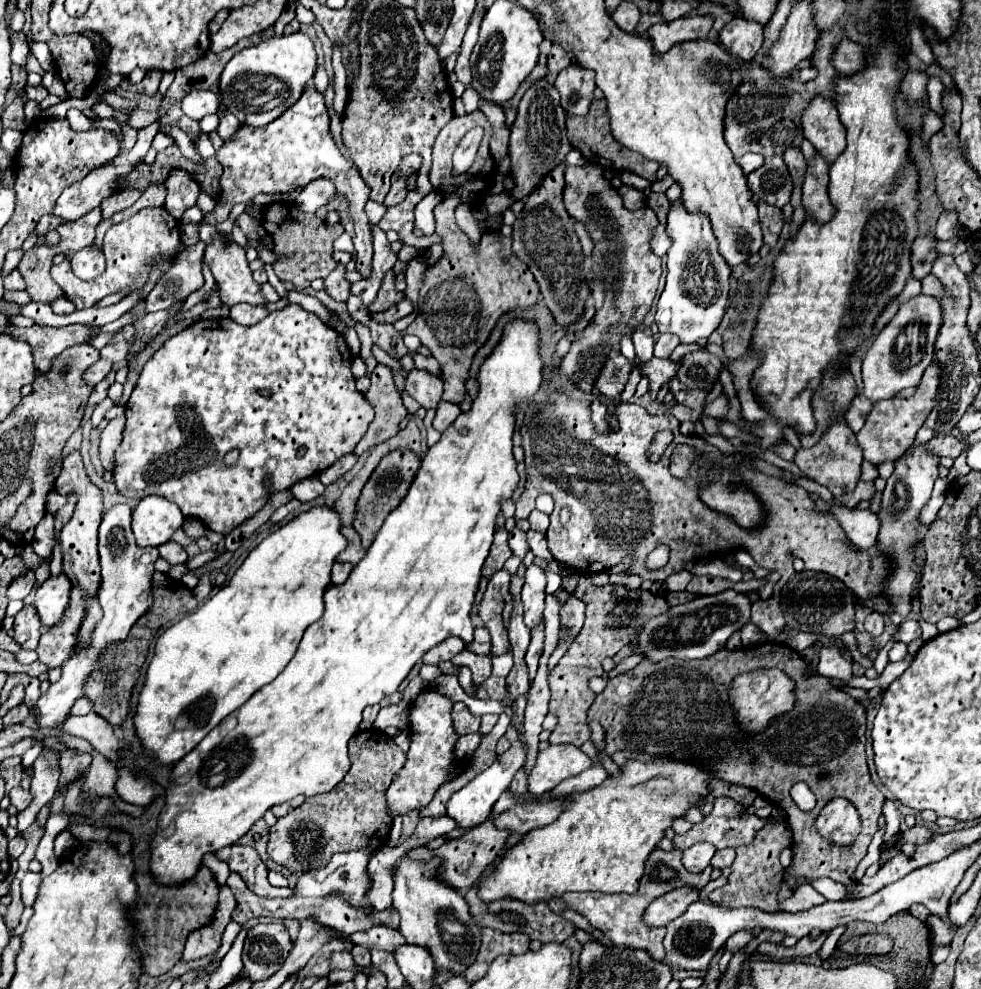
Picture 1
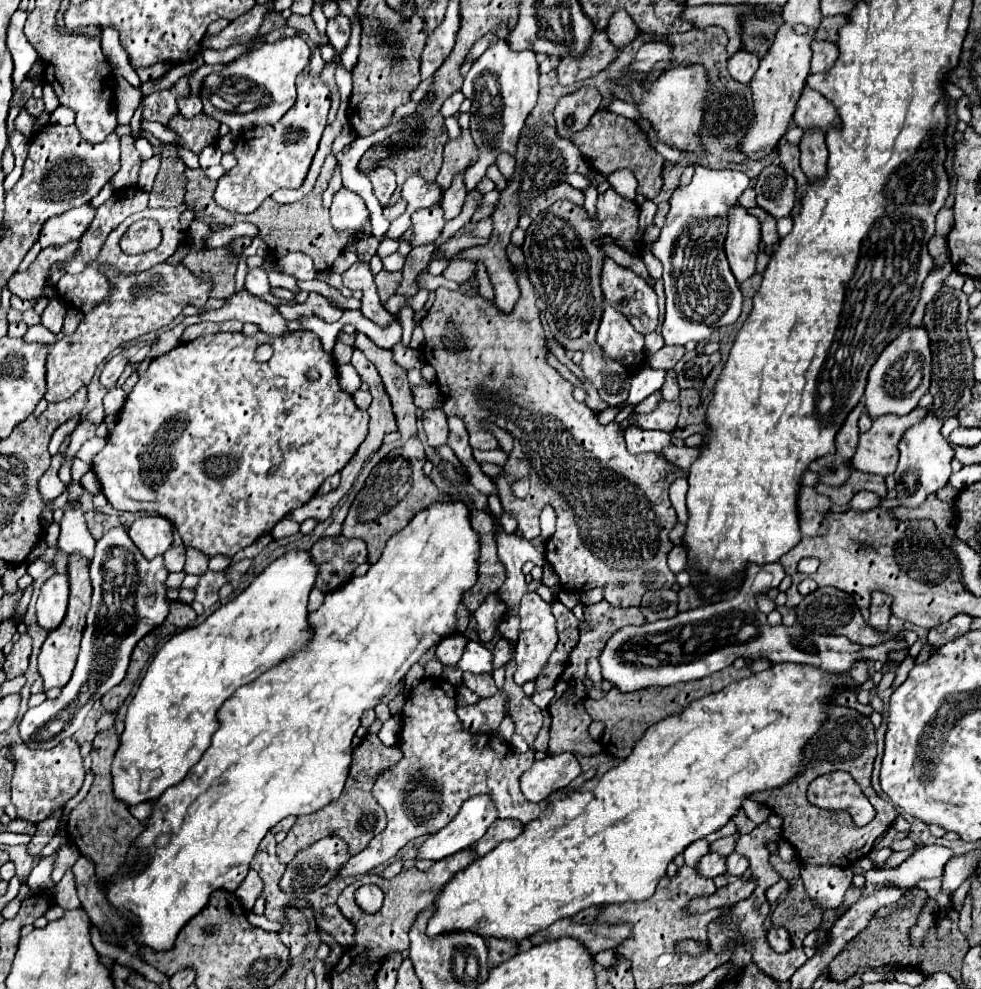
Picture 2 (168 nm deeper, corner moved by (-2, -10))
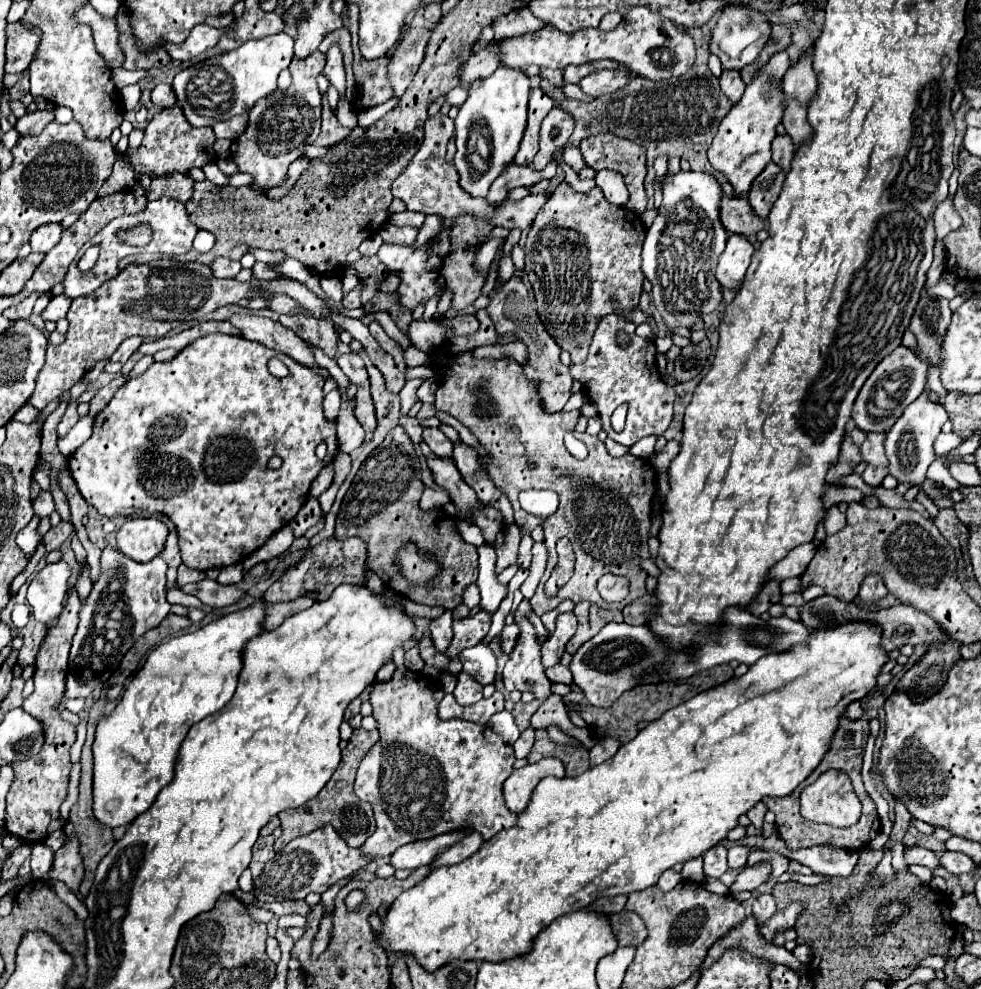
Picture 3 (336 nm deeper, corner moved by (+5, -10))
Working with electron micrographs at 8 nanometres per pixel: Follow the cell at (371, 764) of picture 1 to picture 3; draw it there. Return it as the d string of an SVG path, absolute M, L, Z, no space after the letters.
M357 728L353 730L353 736L349 738L349 744L347 748L343 750L343 758L341 758L341 764L339 768L335 770L335 776L327 782L327 788L323 788L323 792L319 792L319 796L315 796L315 800L309 800L309 804L303 804L299 806L297 810L287 810L287 812L281 812L279 818L281 818L281 828L283 828L283 834L281 838L275 840L275 852L283 850L289 840L293 838L299 838L299 836L305 836L305 834L311 834L313 830L321 828L321 824L331 824L337 834L351 846L351 848L359 848L375 830L375 816L373 816L373 808L369 802L361 802L355 792L353 792L353 782L355 782L355 774L357 774L357 768L363 760L363 756L379 742L379 732L367 732L363 728Z

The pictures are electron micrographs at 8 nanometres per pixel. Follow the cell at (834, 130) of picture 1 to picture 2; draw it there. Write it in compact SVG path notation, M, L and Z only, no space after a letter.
M804 88L802 96L798 98L798 112L794 112L794 122L806 130L812 126L822 128L824 132L828 130L828 126L838 124L838 114L836 108L816 90L812 88Z

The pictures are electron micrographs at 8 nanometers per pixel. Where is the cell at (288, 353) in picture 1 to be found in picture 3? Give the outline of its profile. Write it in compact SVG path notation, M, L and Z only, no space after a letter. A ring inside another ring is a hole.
M219 332L217 334L209 334L209 336L203 336L203 338L195 340L187 348L183 348L173 360L169 360L169 362L153 362L141 376L127 380L115 392L115 396L107 404L107 408L95 418L93 436L69 456L69 470L71 470L73 480L77 482L79 492L87 500L87 504L91 504L101 516L113 518L113 516L119 516L119 514L125 514L125 512L131 512L131 510L161 512L161 514L169 516L171 522L177 528L183 564L187 564L189 568L195 568L195 570L223 568L223 566L229 566L229 564L233 564L237 560L243 560L247 554L251 554L253 550L263 546L273 532L277 532L289 520L293 520L295 514L299 512L299 508L303 506L305 498L307 498L311 482L317 478L321 468L325 468L327 464L333 462L335 454L339 452L337 430L335 430L337 422L325 418L325 414L323 414L323 398L325 398L325 394L323 394L323 376L319 376L319 372L315 368L299 364L299 362L291 360L289 356L285 356L283 352L275 352L271 348L263 348L263 344L251 342L251 340L243 338L243 336L231 336L231 334L219 334ZM273 356L277 356L289 368L289 376L277 378L277 376L273 376L267 370L267 360L273 358ZM321 440L327 442L327 456L323 460L319 460L315 456L315 448L317 448L317 444ZM271 456L283 458L281 468L271 470L267 466L267 460Z

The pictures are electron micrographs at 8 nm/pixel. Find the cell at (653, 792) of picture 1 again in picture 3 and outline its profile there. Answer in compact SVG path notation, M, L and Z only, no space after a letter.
M847 622L837 628L817 630L817 632L813 632L811 640L807 640L807 644L799 644L791 652L765 656L763 660L749 666L747 674L743 674L739 678L731 678L729 682L725 682L721 686L709 688L709 690L693 696L691 700L667 710L661 718L649 722L631 742L623 744L611 760L607 760L595 768L589 768L587 772L583 772L575 778L567 778L567 776L565 778L543 778L539 782L539 786L535 788L527 810L523 810L523 814L519 814L519 820L513 828L501 830L499 834L495 834L471 858L467 858L455 866L441 866L441 868L433 870L423 882L419 882L411 890L405 890L393 902L393 906L389 908L387 918L383 922L383 934L377 936L379 944L383 944L383 948L391 950L391 952L415 954L419 964L431 972L441 968L443 964L451 962L453 958L499 962L499 960L507 960L511 956L529 952L531 940L559 916L587 908L601 896L631 894L631 892L655 886L659 876L665 870L673 868L679 862L683 864L683 862L707 852L719 840L723 840L727 836L727 832L739 824L737 818L741 814L745 814L751 806L755 806L763 796L791 794L817 768L817 764L823 760L823 756L829 748L831 736L835 734L839 716L845 712L849 702L865 698L875 688L877 674L879 674L881 666L889 660L887 652L883 652L883 648L879 646L879 640L881 640L881 628L873 622Z

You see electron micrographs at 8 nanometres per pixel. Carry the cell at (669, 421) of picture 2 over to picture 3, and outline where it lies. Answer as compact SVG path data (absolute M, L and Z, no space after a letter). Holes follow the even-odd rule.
M607 314L601 318L593 342L589 346L589 356L587 362L581 366L569 366L571 368L571 376L581 380L587 388L589 400L597 404L599 412L601 412L601 422L603 422L603 430L609 434L611 440L625 444L625 446L633 446L635 442L639 442L645 436L657 434L661 436L667 426L673 420L673 402L675 402L675 390L665 384L657 372L655 366L655 344L653 340L645 340L639 338L635 334L635 324L615 316L615 314ZM619 332L625 332L629 336L629 344L623 348L617 342ZM623 404L629 404L629 414L627 414L627 424L623 432L615 432L611 428L611 414L615 409Z

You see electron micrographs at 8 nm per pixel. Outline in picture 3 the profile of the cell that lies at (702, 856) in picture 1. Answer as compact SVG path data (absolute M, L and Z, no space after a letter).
M711 848L703 854L703 870L705 870L705 876L713 876L713 878L719 878L725 870L727 870L727 848Z

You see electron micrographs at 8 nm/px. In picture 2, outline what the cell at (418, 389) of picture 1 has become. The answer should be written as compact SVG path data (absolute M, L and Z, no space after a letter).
M436 408L436 410L426 410L422 416L424 430L428 436L428 444L432 448L440 448L448 440L448 424L446 424L446 414Z

